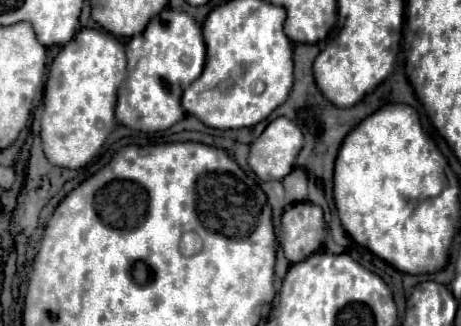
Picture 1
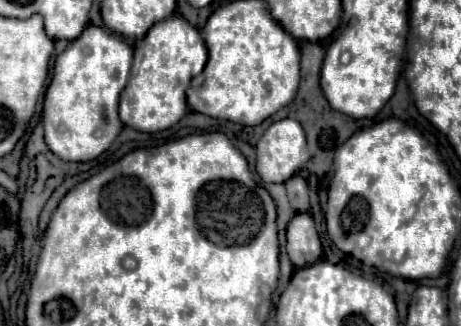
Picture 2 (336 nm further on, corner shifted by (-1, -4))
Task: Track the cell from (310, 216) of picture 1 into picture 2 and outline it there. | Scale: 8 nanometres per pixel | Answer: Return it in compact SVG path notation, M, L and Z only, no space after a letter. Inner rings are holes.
M298 213L288 223L288 257L294 267L306 267L316 263L322 257L322 243L314 225L314 219L308 213Z

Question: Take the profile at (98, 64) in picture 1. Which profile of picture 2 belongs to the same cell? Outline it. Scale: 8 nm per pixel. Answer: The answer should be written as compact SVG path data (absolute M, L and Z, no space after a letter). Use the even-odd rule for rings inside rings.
M88 25L64 53L56 57L54 75L46 91L42 125L46 145L64 161L92 161L102 155L122 131L118 97L132 67L132 47L116 33Z

